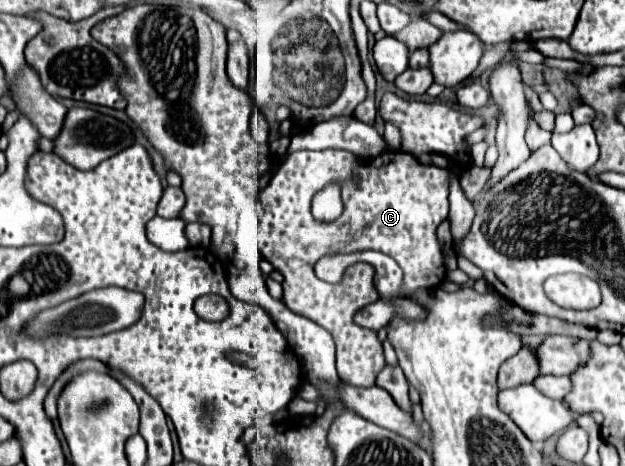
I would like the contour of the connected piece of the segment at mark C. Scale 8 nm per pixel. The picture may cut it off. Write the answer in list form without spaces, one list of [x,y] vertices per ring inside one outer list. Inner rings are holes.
[[[298,150],[288,156],[288,160],[280,166],[280,170],[272,176],[266,190],[260,192],[260,228],[266,234],[268,242],[272,242],[272,252],[266,256],[268,262],[284,274],[284,304],[312,322],[326,328],[334,342],[336,342],[336,368],[342,382],[352,386],[374,386],[376,376],[384,368],[384,352],[382,344],[376,338],[374,330],[356,326],[352,316],[362,306],[376,302],[376,290],[340,290],[338,284],[328,284],[316,278],[314,264],[326,254],[346,254],[358,250],[378,250],[394,260],[398,260],[400,268],[404,270],[404,290],[414,292],[418,288],[436,288],[446,274],[442,250],[436,238],[436,228],[440,222],[448,218],[448,186],[450,186],[450,172],[448,168],[436,166],[422,166],[414,156],[400,152],[400,150],[386,150],[386,154],[368,160],[362,164],[354,158],[348,150]],[[354,170],[360,174],[360,182],[354,184]],[[328,182],[342,182],[342,202],[344,212],[334,222],[320,222],[310,214],[310,202],[314,194],[324,188]]]

